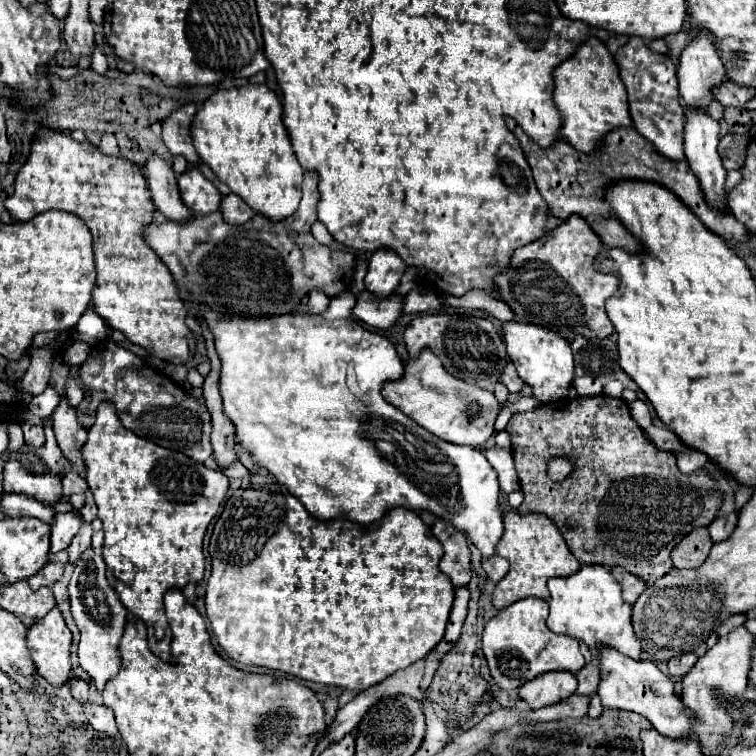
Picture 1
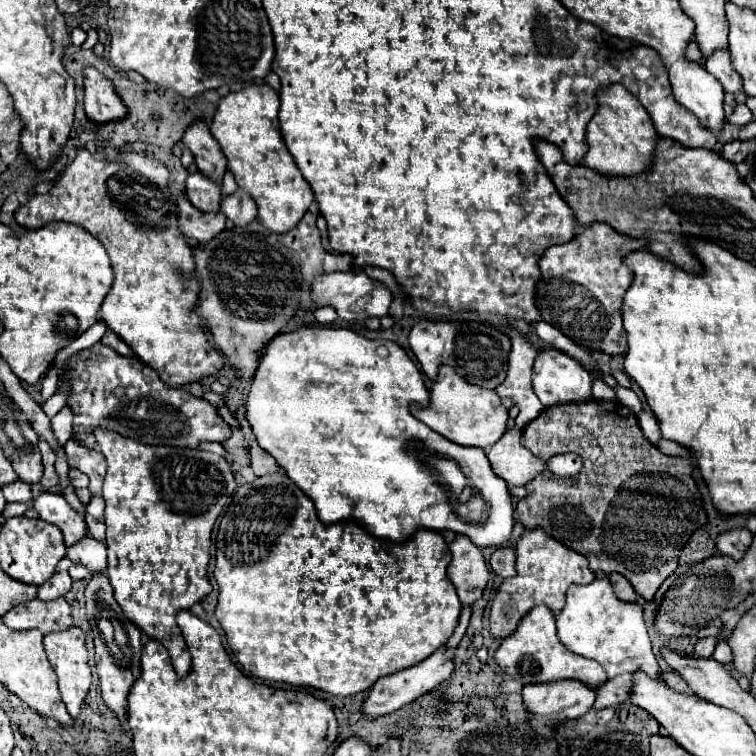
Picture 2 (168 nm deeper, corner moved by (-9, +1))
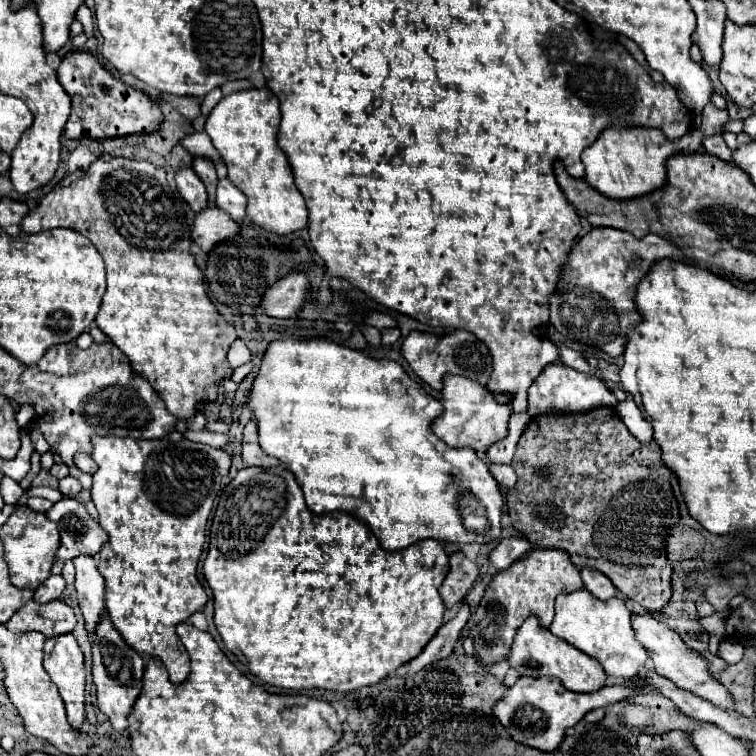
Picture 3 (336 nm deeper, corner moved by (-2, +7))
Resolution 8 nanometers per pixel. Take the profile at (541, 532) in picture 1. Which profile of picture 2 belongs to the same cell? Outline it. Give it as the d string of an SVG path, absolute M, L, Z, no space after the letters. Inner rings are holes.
M542 527L524 529L522 537L514 545L514 553L518 575L502 581L490 611L490 633L496 639L504 639L506 635L510 635L510 631L514 631L514 627L518 625L520 617L526 615L534 605L546 605L554 613L558 613L564 607L564 595L568 585L586 585L594 579L594 573L590 571L586 557L558 543Z

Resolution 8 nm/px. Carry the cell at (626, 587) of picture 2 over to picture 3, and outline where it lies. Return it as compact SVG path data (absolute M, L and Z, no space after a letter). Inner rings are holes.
M583 567L583 569L579 569L579 573L581 573L581 579L583 579L583 587L591 595L595 595L597 599L611 599L611 597L617 595L615 585L611 585L611 581L603 573L599 573L597 569Z

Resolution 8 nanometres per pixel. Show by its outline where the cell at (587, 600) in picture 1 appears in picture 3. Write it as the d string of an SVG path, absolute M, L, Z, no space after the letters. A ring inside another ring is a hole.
M585 589L569 595L559 595L555 601L555 619L549 631L555 637L571 643L585 655L597 659L603 665L603 671L611 677L631 679L649 659L647 651L639 645L639 641L635 641L635 633L631 629L631 611L617 597L599 601L597 597L591 597L591 593L587 593Z

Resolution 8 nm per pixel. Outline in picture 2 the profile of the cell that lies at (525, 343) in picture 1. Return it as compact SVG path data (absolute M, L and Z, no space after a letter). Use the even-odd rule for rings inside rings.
M542 349L538 351L538 357L532 367L532 385L534 393L542 401L544 407L548 405L560 405L560 403L580 403L590 397L590 387L592 387L592 377L586 367L582 367L574 357L570 357L564 351L558 349Z

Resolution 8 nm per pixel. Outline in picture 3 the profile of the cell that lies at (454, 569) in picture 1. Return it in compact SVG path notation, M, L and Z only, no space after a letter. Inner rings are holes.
M457 551L449 557L449 565L451 565L451 569L439 589L439 595L447 609L451 609L453 605L457 605L465 599L467 591L471 589L471 585L475 583L477 575L479 575L477 565L473 561L469 561L461 551Z

